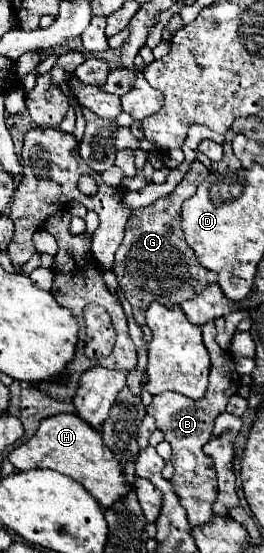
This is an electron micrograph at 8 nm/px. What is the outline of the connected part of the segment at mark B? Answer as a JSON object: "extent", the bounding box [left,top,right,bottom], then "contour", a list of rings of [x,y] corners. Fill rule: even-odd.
{"extent":[147,323,239,527],"contour":[[[215,323],[201,325],[203,331],[203,343],[211,357],[211,373],[209,373],[209,389],[205,397],[193,401],[181,393],[161,393],[155,395],[151,405],[147,407],[147,413],[155,417],[157,429],[163,433],[165,441],[171,445],[173,455],[171,463],[175,467],[175,475],[171,479],[173,491],[179,497],[179,503],[185,507],[189,523],[195,527],[199,523],[209,523],[213,519],[213,503],[217,497],[217,477],[213,461],[203,453],[203,445],[209,441],[215,417],[225,411],[227,401],[231,395],[239,391],[239,373],[235,371],[235,361],[229,355],[227,349],[221,349],[215,343]]]}

